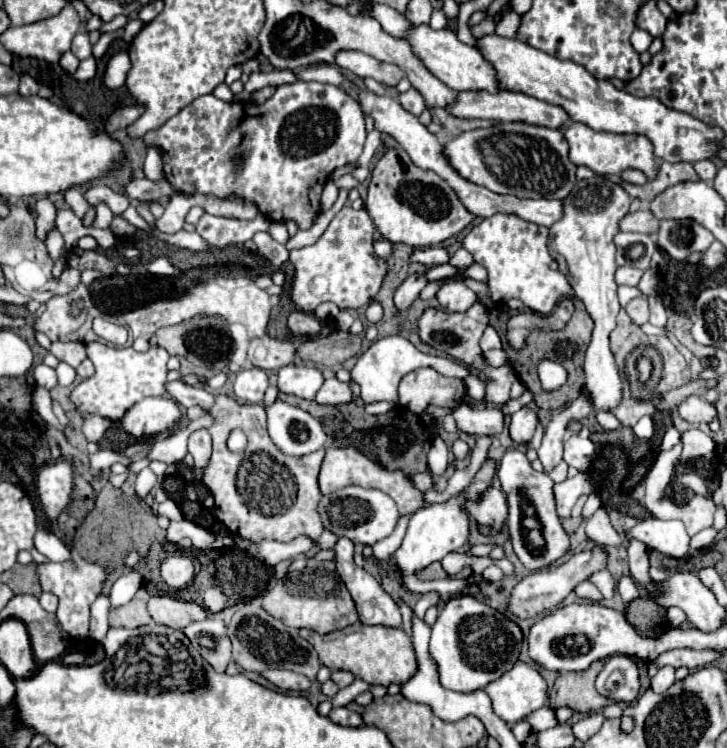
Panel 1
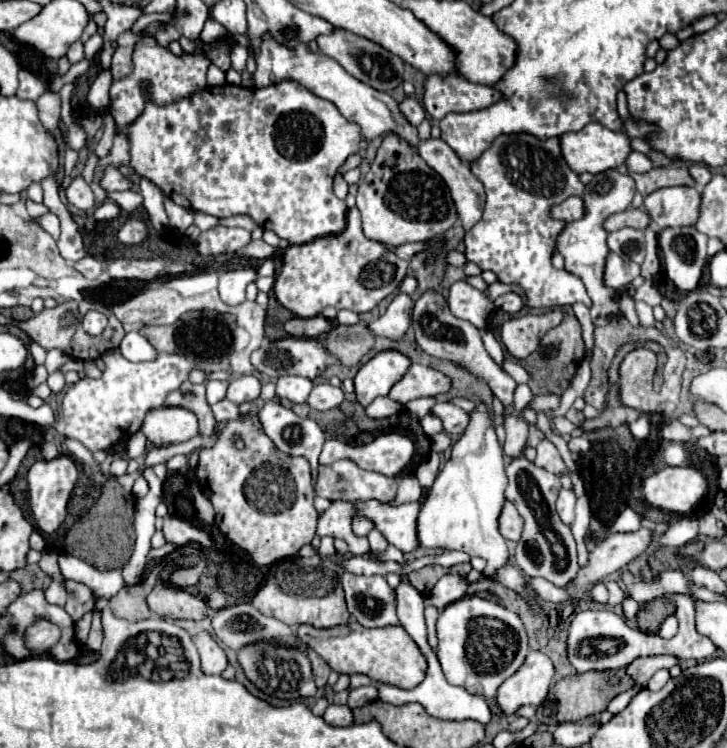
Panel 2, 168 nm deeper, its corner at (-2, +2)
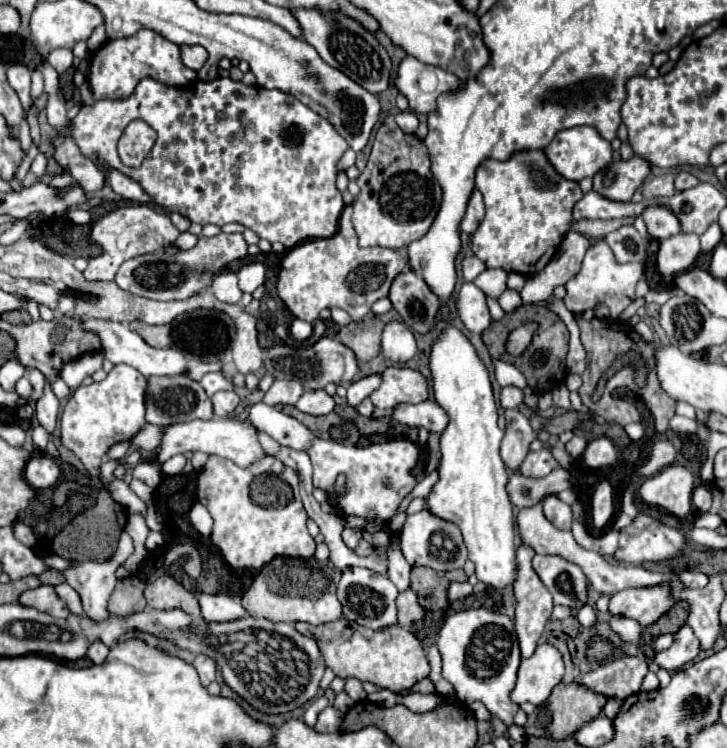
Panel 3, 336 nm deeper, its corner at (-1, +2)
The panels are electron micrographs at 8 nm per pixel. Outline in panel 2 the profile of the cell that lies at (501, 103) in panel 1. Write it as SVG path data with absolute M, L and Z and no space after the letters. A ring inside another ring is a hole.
M431 75L425 79L425 95L423 95L423 107L425 111L435 117L435 119L443 119L447 113L471 113L471 111L481 111L485 107L491 107L493 103L505 99L501 91L487 87L487 85L479 85L479 83L471 83L467 79L461 79L459 75Z

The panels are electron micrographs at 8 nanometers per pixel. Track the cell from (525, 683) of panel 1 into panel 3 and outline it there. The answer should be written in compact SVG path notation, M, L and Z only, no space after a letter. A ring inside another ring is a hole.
M538 645L528 661L520 663L516 687L512 691L512 701L522 705L530 701L532 705L542 705L550 691L562 681L564 661L554 645Z

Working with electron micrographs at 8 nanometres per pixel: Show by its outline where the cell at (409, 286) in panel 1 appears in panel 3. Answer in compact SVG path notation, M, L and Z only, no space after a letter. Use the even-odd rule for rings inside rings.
M400 321L388 323L382 333L382 355L394 363L406 363L416 355L416 339Z

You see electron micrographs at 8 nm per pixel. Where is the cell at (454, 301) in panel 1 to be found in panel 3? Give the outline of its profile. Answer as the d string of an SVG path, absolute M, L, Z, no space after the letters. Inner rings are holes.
M474 283L462 285L456 297L456 307L458 307L458 317L462 319L468 331L482 333L484 329L490 327L492 317L488 313L486 297L484 293L480 293L480 289Z

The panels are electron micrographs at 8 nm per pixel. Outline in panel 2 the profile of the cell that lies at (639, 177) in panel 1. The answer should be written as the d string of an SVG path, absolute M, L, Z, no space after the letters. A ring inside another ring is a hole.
M633 151L633 153L627 157L625 165L627 165L627 171L629 171L629 173L647 173L647 171L653 169L651 161L649 161L643 153L637 153L637 151Z

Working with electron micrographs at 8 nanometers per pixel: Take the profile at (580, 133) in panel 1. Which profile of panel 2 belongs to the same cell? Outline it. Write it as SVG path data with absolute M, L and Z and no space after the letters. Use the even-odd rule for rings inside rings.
M589 123L589 125L585 125L585 129L581 129L577 133L561 135L561 151L563 151L567 165L575 173L585 173L585 171L603 173L607 169L621 167L633 149L631 149L631 143L629 143L629 137L625 131L611 131L611 129L603 127L601 123Z

